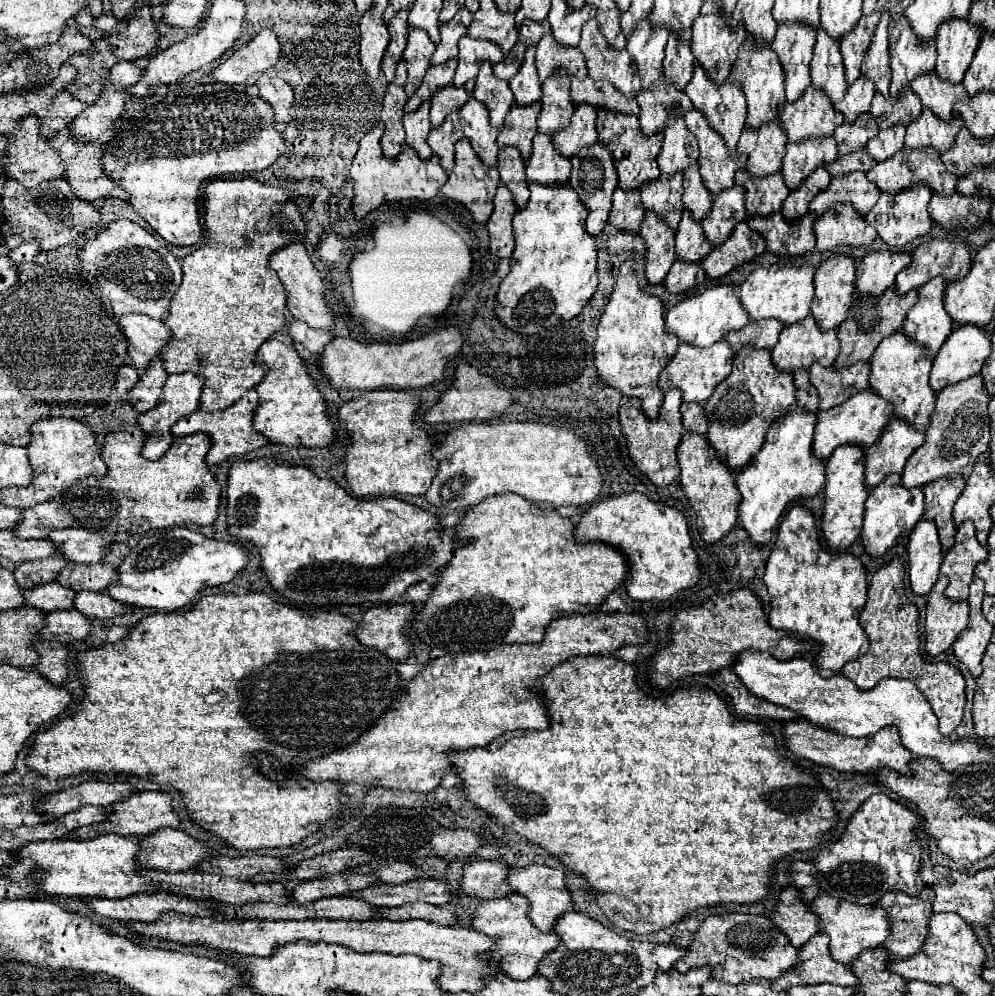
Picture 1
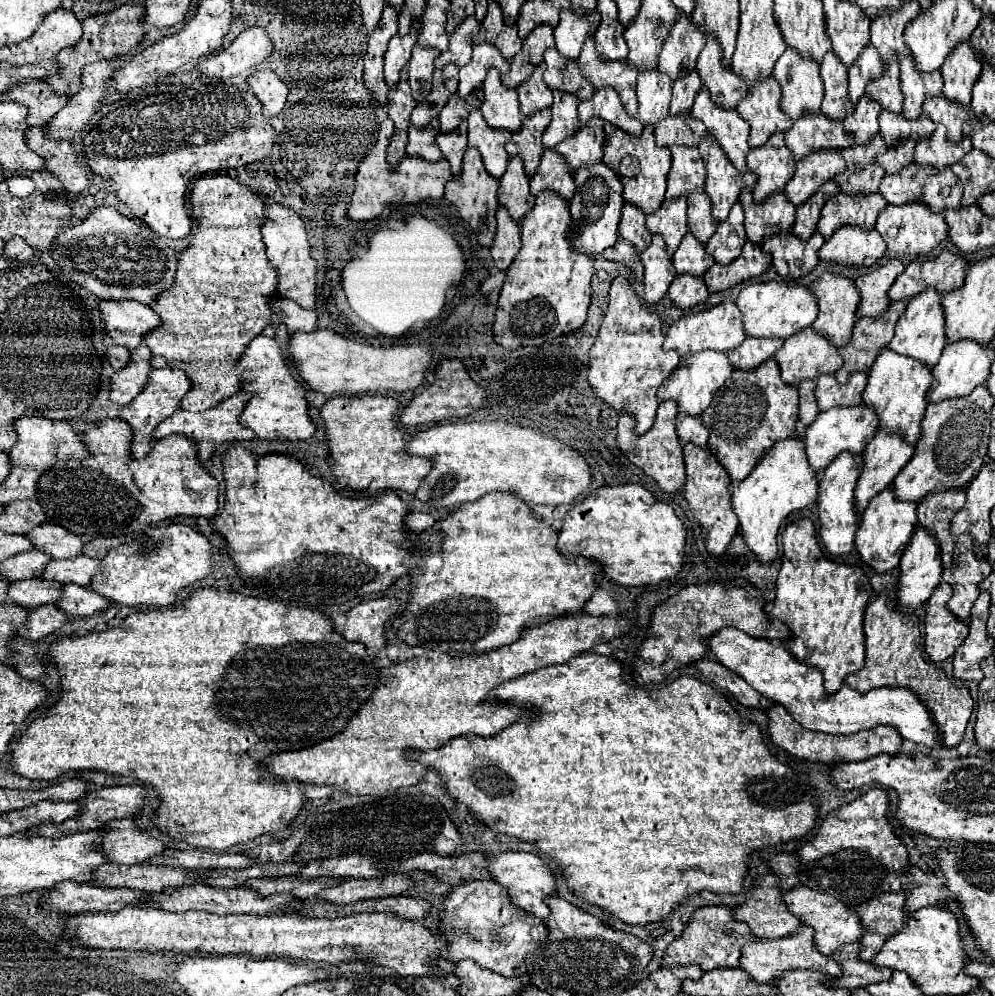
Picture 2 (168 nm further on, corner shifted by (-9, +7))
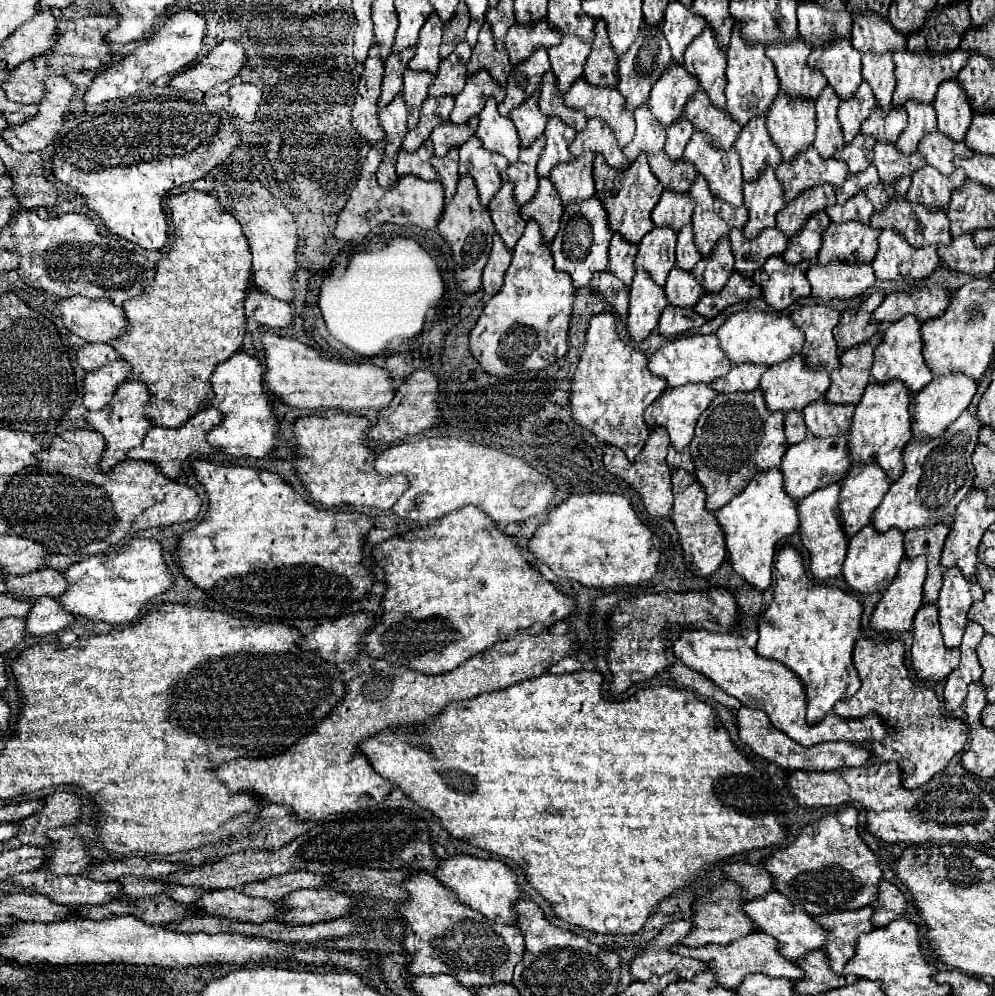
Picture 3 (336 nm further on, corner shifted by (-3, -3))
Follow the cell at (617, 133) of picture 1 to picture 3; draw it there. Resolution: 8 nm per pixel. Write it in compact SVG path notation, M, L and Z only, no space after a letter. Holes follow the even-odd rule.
M597 154L595 162L593 162L593 180L595 180L595 196L601 200L605 212L607 212L611 232L621 234L631 244L639 244L641 238L649 230L655 228L653 220L651 220L651 210L655 208L655 204L659 202L659 198L663 194L661 182L657 182L657 178L649 170L647 156L641 154L637 158L637 162L633 162L633 166L629 166L623 172L617 172L605 164L601 154Z

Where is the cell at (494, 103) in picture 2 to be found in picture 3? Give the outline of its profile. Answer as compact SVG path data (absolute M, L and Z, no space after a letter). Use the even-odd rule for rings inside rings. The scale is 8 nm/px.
M489 98L483 112L479 114L479 128L475 136L481 140L481 146L489 152L497 152L509 160L509 164L519 158L519 136L511 118L503 118L497 112L497 102Z

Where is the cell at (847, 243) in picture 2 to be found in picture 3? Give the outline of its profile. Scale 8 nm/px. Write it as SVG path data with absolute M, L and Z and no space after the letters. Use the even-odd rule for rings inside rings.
M831 262L827 266L811 266L807 270L807 280L811 284L811 296L817 296L821 300L849 300L865 294L875 284L875 274L871 270L871 264Z

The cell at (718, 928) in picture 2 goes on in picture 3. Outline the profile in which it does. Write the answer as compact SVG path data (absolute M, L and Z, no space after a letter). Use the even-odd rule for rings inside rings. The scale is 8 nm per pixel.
M687 920L665 924L661 932L645 946L641 946L637 956L631 960L629 964L631 976L635 980L649 980L653 974L663 976L665 972L677 972L679 978L691 980L695 974L707 970L707 966L701 964L699 960L683 958L669 950L673 944L679 944L679 938L685 938L689 932L691 932L691 922Z

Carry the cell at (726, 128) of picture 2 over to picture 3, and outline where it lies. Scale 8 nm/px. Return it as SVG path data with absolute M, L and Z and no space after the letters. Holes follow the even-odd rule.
M693 132L691 142L685 148L683 160L693 164L697 174L703 176L709 184L709 190L731 204L733 208L743 204L743 178L737 152L719 150L709 144L707 134Z

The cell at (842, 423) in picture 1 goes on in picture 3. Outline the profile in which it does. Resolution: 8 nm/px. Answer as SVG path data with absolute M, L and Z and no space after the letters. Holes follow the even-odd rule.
M811 434L803 442L799 442L797 446L789 446L789 450L785 452L785 458L781 460L781 474L783 474L785 492L795 502L799 502L801 498L809 496L817 488L841 482L845 478L849 466L851 466L847 448L849 448L847 446L847 436L817 438L817 436L811 436Z

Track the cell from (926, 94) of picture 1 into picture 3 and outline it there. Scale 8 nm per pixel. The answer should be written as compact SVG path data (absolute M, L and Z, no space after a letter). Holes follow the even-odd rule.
M939 132L927 134L919 142L919 152L925 158L925 162L933 168L937 168L941 174L951 174L955 170L953 158L971 158L973 152L963 142L953 142L951 138L945 138Z

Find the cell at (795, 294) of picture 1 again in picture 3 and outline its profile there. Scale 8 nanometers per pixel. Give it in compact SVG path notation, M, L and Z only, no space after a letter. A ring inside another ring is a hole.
M757 310L731 314L727 322L717 330L717 338L721 350L725 352L731 364L765 364L765 366L775 366L779 362L785 362L793 354L799 354L805 342L803 332L791 322L789 316L763 314Z

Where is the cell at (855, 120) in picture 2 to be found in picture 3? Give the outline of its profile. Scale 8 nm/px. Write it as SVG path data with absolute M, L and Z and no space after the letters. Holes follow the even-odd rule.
M857 134L851 144L847 144L843 150L837 150L835 158L841 158L843 162L847 162L849 172L857 174L865 170L865 166L873 164L873 146L875 146L873 136Z

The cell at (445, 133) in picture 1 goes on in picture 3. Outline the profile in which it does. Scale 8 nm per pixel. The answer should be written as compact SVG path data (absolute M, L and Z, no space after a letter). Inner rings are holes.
M445 156L445 158L431 158L431 166L437 170L439 180L445 188L445 204L451 202L451 198L455 196L455 188L457 188L457 180L459 180L459 172L457 172L457 158L453 156Z

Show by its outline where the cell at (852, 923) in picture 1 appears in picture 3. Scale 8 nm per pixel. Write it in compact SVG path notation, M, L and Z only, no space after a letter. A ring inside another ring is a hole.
M771 890L767 896L759 896L749 902L743 902L743 912L753 920L753 928L757 928L759 932L765 932L777 940L777 950L781 952L781 956L785 956L789 960L797 960L797 958L805 956L807 952L817 950L825 944L827 930L821 928L817 922L813 922L813 918L809 914L805 914L805 910L801 910L801 906L791 904L783 894L779 894L775 890Z

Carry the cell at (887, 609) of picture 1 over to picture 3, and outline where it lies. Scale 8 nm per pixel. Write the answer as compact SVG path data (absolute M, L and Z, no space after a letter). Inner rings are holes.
M861 638L855 644L853 650L853 664L855 670L861 678L861 690L847 702L837 702L833 706L833 712L841 718L865 718L869 714L877 714L881 718L883 724L887 724L889 736L883 740L873 740L873 742L859 742L855 746L865 748L871 752L873 758L877 758L879 762L887 762L893 760L899 764L901 768L901 782L905 788L919 788L923 784L927 784L937 772L945 770L949 760L959 754L967 742L967 726L965 722L957 720L957 718L947 718L939 706L939 700L935 696L935 692L923 684L917 684L909 678L909 672L905 668L905 648L903 642L879 642L875 644L869 638Z

